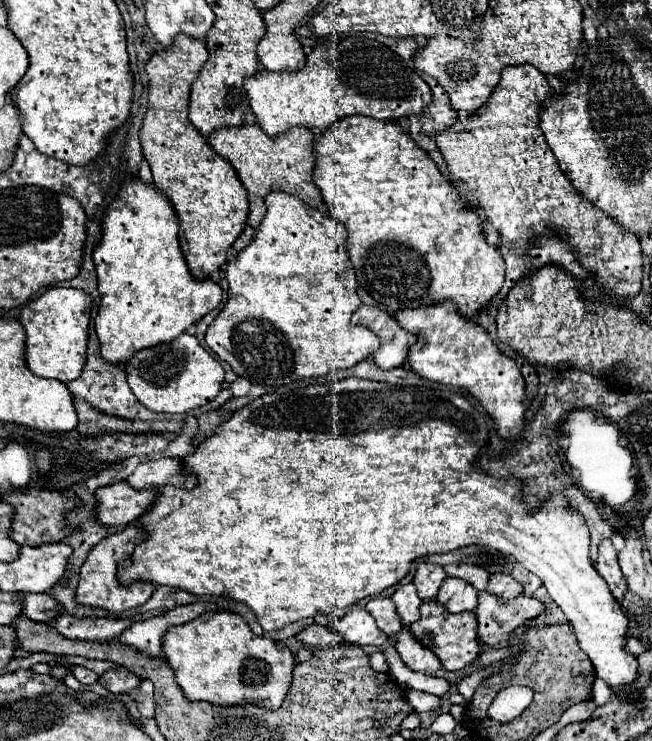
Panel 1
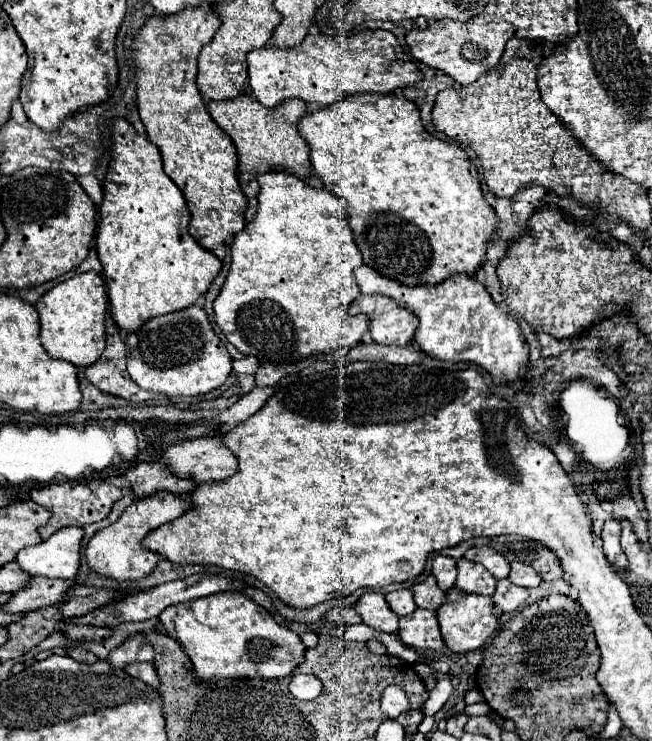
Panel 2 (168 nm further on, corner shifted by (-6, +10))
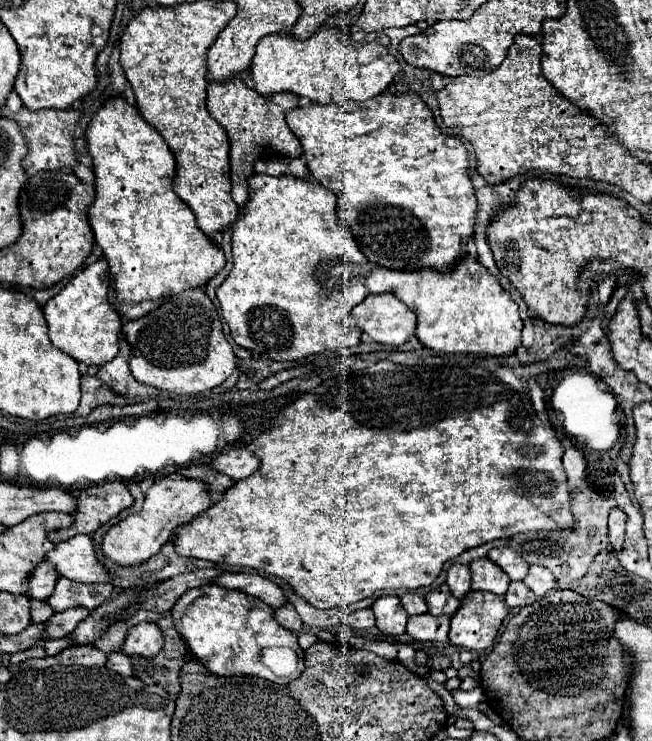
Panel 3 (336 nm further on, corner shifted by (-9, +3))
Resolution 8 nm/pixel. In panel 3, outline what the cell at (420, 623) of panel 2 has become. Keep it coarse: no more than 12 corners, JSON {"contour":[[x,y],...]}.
{"contour":[[411,616],[407,632],[419,642],[447,642],[451,616]]}

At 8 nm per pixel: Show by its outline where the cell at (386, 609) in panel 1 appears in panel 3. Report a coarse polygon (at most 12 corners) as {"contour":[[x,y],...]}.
{"contour":[[407,592],[401,604],[409,616],[425,614],[427,602],[423,594]]}

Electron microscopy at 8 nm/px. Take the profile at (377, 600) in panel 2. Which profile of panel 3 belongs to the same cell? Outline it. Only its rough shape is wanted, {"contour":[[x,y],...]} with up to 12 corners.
{"contour":[[381,596],[371,606],[377,628],[401,636],[407,612],[397,596]]}

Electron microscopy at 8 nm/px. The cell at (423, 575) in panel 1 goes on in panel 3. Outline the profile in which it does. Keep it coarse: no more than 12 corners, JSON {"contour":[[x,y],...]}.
{"contour":[[453,564],[447,586],[455,598],[471,592],[469,566]]}

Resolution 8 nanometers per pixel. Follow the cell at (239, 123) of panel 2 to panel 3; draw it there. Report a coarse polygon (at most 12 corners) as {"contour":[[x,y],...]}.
{"contour":[[213,80],[207,110],[229,136],[231,196],[247,202],[253,160],[299,158],[293,92]]}

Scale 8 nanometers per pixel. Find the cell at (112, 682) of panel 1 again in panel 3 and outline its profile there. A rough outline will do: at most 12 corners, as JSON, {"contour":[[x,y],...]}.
{"contour":[[155,622],[129,630],[123,652],[151,658],[163,648]]}

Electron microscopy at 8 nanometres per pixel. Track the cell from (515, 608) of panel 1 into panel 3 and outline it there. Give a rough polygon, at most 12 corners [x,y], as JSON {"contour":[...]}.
{"contour":[[521,580],[511,582],[505,602],[509,608],[523,606],[531,592]]}

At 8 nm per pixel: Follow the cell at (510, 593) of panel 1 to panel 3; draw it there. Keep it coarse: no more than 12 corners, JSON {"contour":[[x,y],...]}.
{"contour":[[539,564],[529,568],[525,582],[537,596],[557,586],[553,572]]}

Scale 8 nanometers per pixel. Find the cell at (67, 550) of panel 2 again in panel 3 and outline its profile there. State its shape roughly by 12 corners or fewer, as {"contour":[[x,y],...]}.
{"contour":[[91,536],[57,544],[47,560],[59,576],[111,582]]}

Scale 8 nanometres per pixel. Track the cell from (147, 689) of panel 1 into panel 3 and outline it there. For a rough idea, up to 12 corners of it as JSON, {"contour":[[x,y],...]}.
{"contour":[[111,652],[105,666],[121,676],[133,676],[123,652]]}

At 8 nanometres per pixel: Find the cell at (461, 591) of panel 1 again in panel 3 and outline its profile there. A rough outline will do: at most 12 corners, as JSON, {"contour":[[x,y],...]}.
{"contour":[[489,558],[469,564],[473,590],[505,594],[511,578]]}

